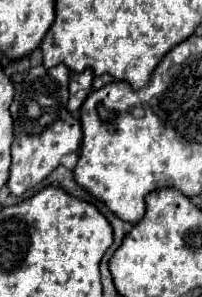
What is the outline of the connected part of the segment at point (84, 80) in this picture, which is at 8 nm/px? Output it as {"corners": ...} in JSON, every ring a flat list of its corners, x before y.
{"corners":[[84,69,82,73,72,73,70,75,70,99,68,99,68,109,72,115,78,115,82,103,92,91,92,79,94,73,92,69]]}

